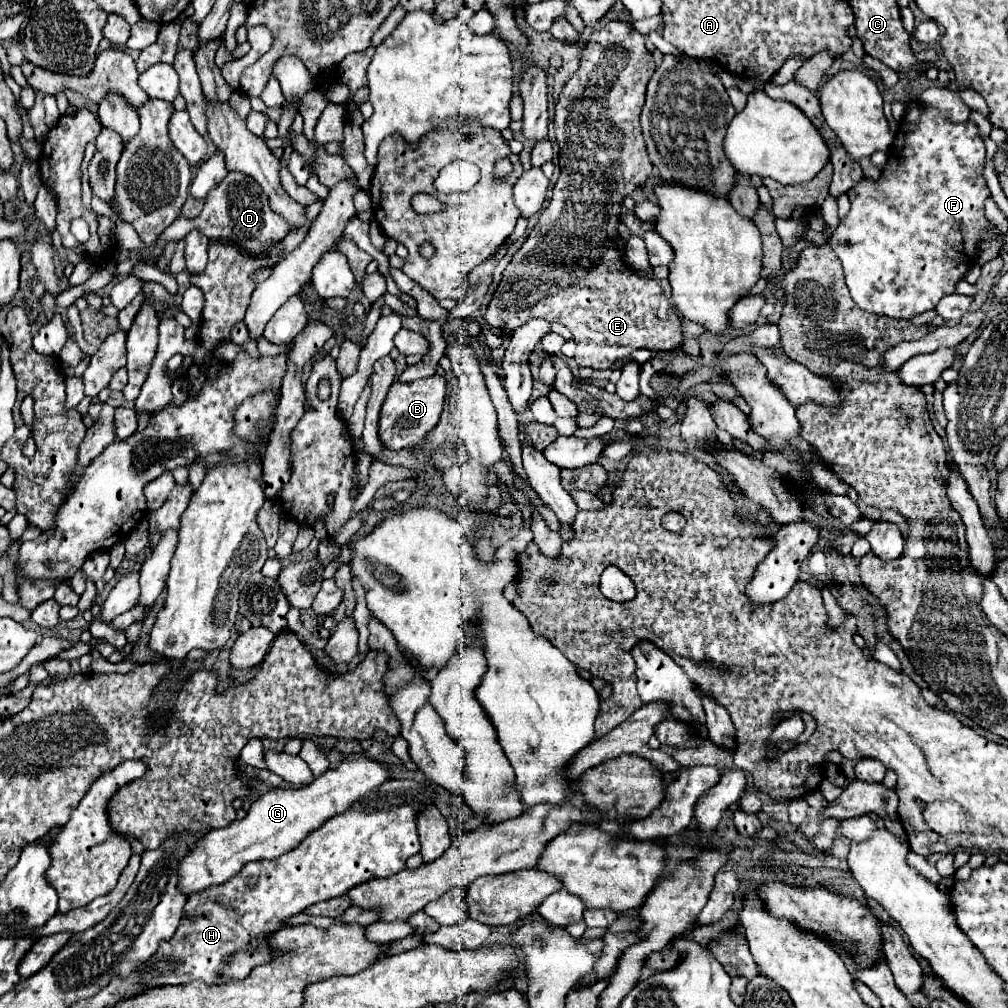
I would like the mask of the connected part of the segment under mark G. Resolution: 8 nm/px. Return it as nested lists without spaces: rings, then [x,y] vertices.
[[[349,754],[339,762],[339,766],[329,768],[311,784],[301,788],[273,788],[263,794],[243,820],[233,820],[225,828],[217,828],[207,832],[195,846],[179,860],[177,876],[179,876],[179,892],[191,896],[195,892],[203,892],[213,884],[223,884],[231,876],[235,876],[247,862],[253,860],[275,860],[297,848],[313,830],[321,828],[329,818],[349,810],[355,802],[359,802],[369,792],[377,790],[381,784],[393,778],[393,770],[383,762],[365,756],[365,754]]]

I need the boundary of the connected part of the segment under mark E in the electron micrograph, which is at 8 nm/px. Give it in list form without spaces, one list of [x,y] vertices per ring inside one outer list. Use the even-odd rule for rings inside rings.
[[[615,20],[591,34],[579,70],[567,80],[555,104],[553,124],[559,144],[561,176],[553,188],[549,206],[541,212],[529,238],[505,268],[503,280],[485,314],[485,322],[499,330],[515,330],[531,318],[545,318],[547,322],[567,326],[577,344],[577,366],[589,366],[593,370],[609,368],[615,360],[635,352],[635,348],[673,350],[681,342],[681,320],[661,286],[629,270],[617,246],[621,240],[619,224],[623,200],[631,196],[653,170],[639,126],[647,82],[653,72],[655,62],[645,48],[645,36],[631,24]]]

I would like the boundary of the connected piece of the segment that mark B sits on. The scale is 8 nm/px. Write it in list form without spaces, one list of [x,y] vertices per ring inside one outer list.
[[[429,376],[421,378],[417,382],[401,384],[393,382],[391,390],[383,402],[381,408],[381,420],[379,420],[379,432],[381,440],[389,450],[413,450],[421,452],[421,446],[425,442],[425,436],[435,428],[439,422],[441,410],[443,410],[443,400],[445,400],[445,378],[443,376]]]

